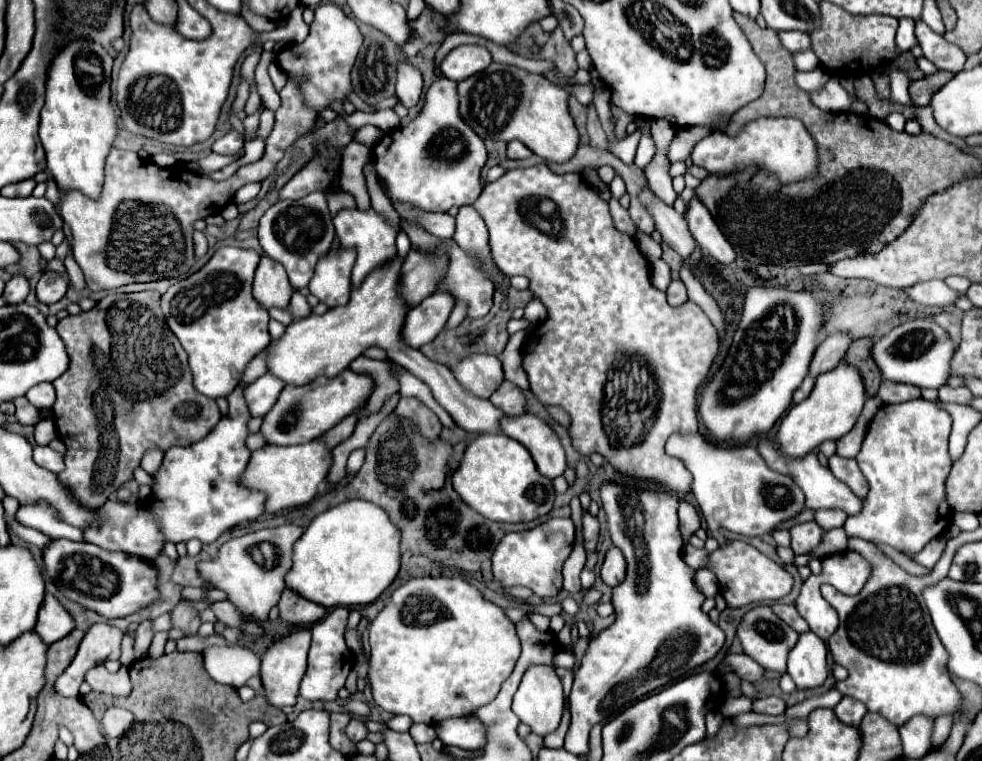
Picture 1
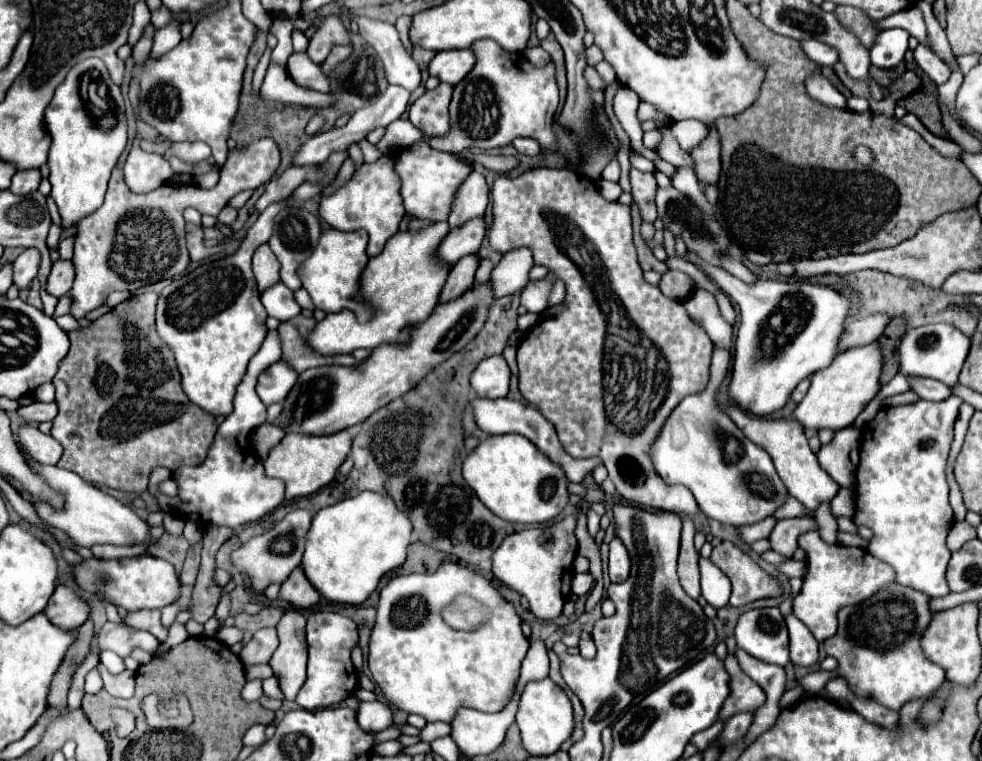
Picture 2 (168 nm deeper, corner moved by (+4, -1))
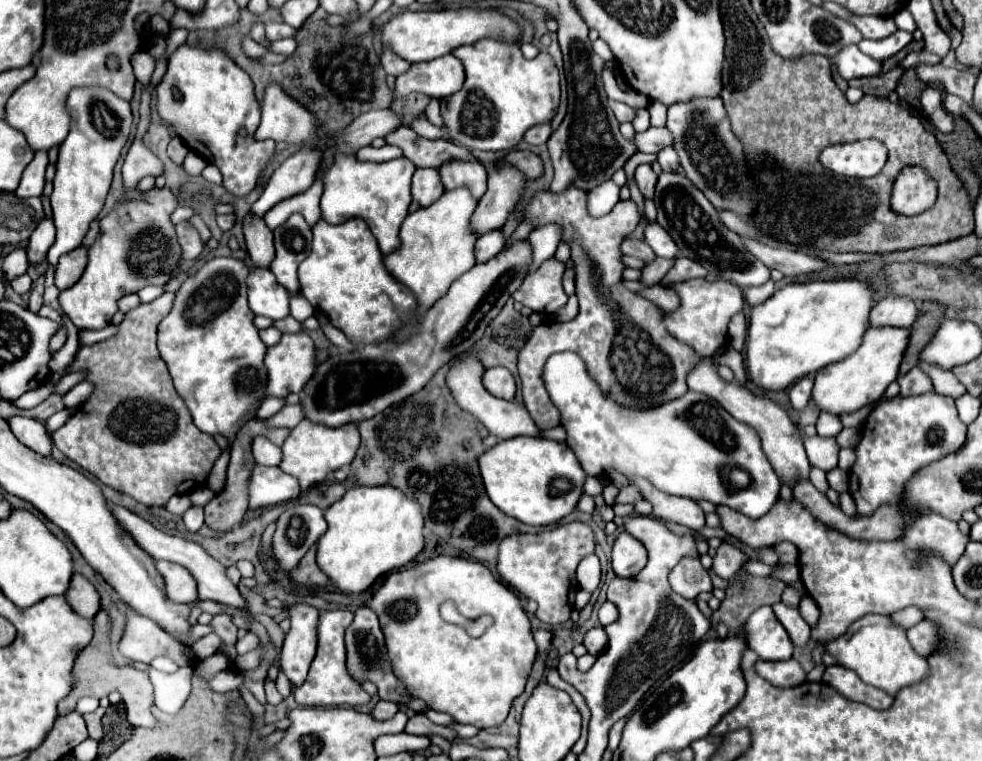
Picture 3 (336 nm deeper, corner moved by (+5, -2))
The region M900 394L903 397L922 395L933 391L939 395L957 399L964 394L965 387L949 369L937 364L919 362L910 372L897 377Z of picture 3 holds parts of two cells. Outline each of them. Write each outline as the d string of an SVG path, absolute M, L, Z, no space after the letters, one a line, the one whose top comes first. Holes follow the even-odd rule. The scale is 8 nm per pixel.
M919 362L917 367L930 377L933 382L933 390L939 395L953 397L955 400L966 391L964 384L949 369L944 369L937 364L927 364L926 362Z
M917 366L913 367L910 372L898 376L897 381L898 385L900 385L900 394L903 397L922 395L933 391L933 382L930 377Z

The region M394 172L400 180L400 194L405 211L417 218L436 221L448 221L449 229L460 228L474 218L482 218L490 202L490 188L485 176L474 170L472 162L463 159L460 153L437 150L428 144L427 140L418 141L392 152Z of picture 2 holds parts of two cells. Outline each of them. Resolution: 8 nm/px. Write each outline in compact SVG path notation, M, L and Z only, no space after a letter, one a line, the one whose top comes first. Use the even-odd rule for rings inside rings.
M427 140L418 141L392 152L394 172L400 180L400 194L405 211L417 218L448 221L459 185L473 172L472 162L463 159L460 153L437 150Z
M475 171L459 185L451 212L448 216L449 229L460 228L474 218L482 218L490 202L490 188L485 176Z

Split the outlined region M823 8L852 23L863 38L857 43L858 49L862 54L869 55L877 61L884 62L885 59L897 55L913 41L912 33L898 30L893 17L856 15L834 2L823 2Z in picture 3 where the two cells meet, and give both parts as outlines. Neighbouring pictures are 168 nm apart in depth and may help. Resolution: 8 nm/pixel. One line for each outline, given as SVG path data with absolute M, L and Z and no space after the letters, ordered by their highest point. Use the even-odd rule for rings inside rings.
M823 2L823 8L833 15L852 23L864 39L877 40L890 37L898 30L893 17L856 15L845 9L844 6L834 2Z
M897 30L890 37L882 39L871 40L863 38L857 43L857 46L862 54L884 62L885 59L897 55L902 48L911 43L913 41L912 37L912 33L908 31Z

